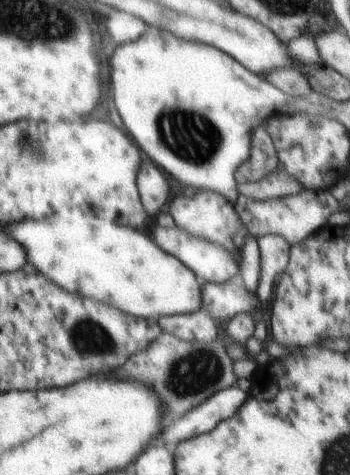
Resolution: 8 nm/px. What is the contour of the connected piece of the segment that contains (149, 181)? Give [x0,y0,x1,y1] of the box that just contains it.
[137,156,169,218]

